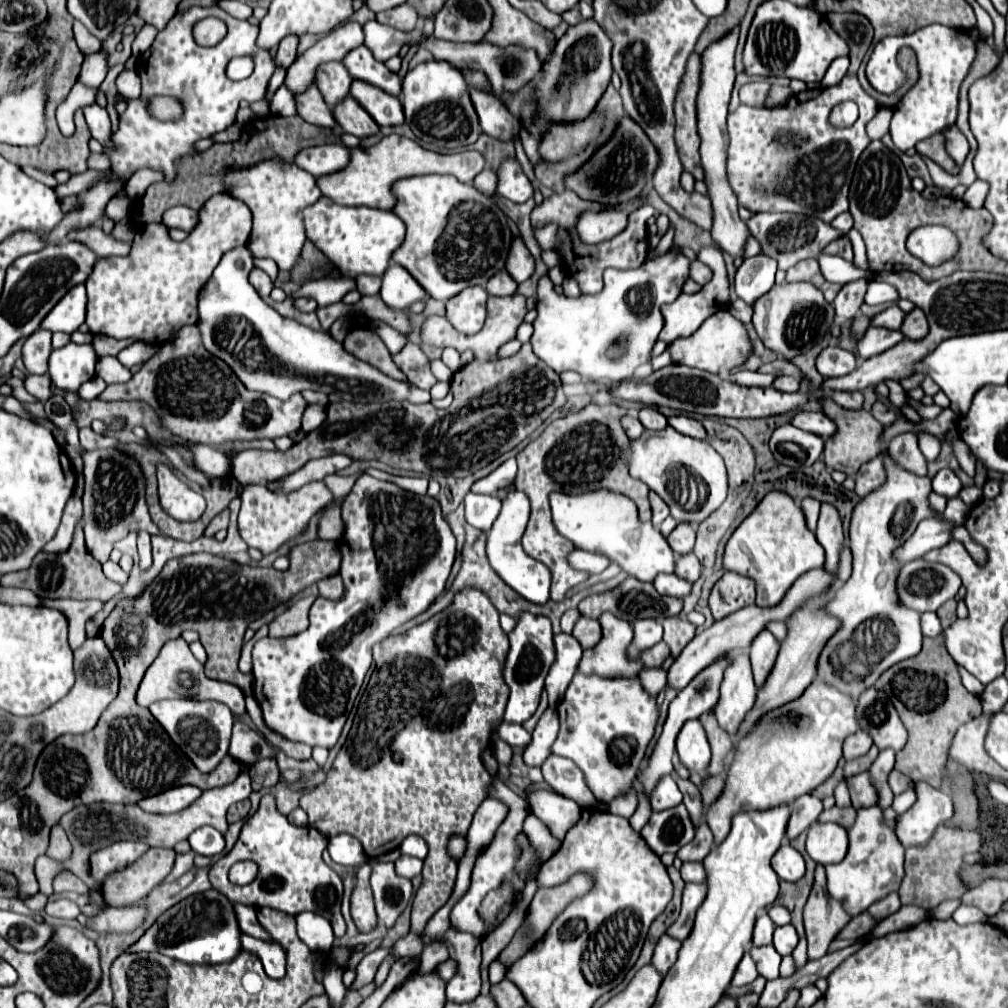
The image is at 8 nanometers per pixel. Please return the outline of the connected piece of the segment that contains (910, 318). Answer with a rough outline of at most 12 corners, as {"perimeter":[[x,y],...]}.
{"perimeter":[[924,311],[906,315],[902,331],[912,341],[930,331]]}

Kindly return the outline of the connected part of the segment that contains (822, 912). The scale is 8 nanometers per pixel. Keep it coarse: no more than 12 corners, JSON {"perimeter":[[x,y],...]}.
{"perimeter":[[824,867],[804,907],[808,959],[828,955],[850,923],[826,891]]}

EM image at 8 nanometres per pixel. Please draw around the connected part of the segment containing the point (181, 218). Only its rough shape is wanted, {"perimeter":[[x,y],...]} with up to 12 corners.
{"perimeter":[[172,207],[164,213],[168,229],[190,233],[198,225],[198,211]]}

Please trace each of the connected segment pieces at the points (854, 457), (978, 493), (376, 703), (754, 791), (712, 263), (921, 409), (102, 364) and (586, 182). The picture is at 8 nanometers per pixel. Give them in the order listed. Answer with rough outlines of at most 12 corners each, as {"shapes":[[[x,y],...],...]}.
{"shapes":[[[824,399],[838,433],[826,439],[828,469],[854,477],[886,451],[884,425],[864,409]],[[972,485],[962,491],[968,507],[982,499],[982,489]],[[486,593],[376,645],[328,779],[300,799],[368,857],[430,851],[452,897],[494,777],[508,637]],[[814,679],[738,745],[706,813],[716,843],[746,809],[824,783],[858,701]],[[704,245],[698,261],[714,271],[696,295],[662,307],[660,339],[690,337],[710,315],[730,307],[724,255]],[[910,401],[922,419],[932,419],[942,413],[938,405],[924,407],[922,403]],[[100,357],[96,375],[106,383],[128,383],[132,373],[116,357]],[[630,115],[564,177],[614,209],[652,181],[660,153]]]}

